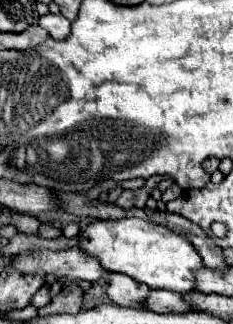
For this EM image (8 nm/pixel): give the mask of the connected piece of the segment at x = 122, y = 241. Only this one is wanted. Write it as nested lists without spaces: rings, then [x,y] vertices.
[[[121,218],[121,220],[97,220],[93,222],[91,226],[87,226],[83,232],[81,232],[81,244],[79,244],[87,254],[93,254],[101,260],[101,266],[109,272],[123,272],[131,278],[137,278],[139,282],[145,282],[149,288],[159,288],[159,290],[171,290],[171,292],[191,292],[193,286],[195,286],[195,276],[197,276],[197,270],[203,268],[203,260],[201,256],[197,254],[197,248],[181,234],[165,228],[165,226],[159,226],[159,224],[153,224],[153,222],[147,222],[147,220],[141,220],[141,218]]]

